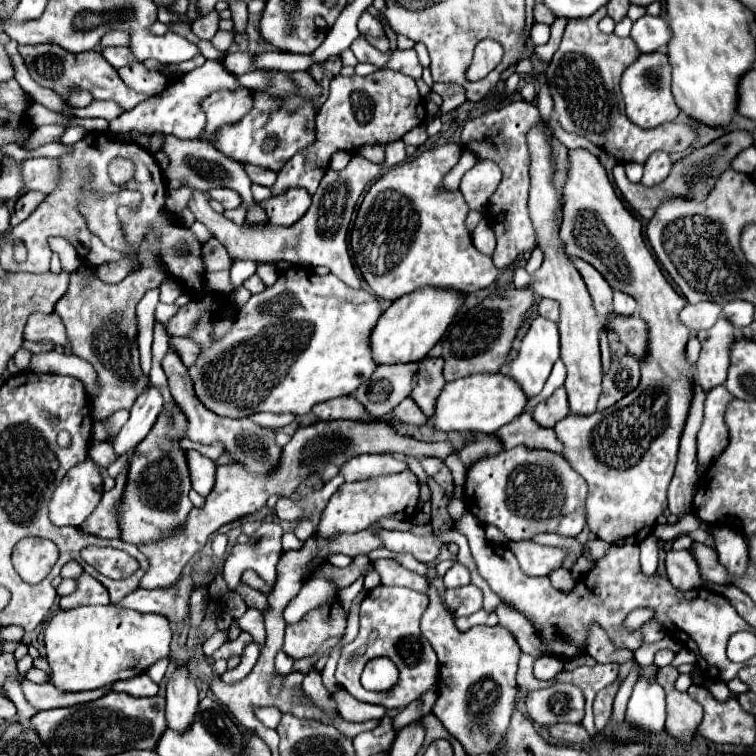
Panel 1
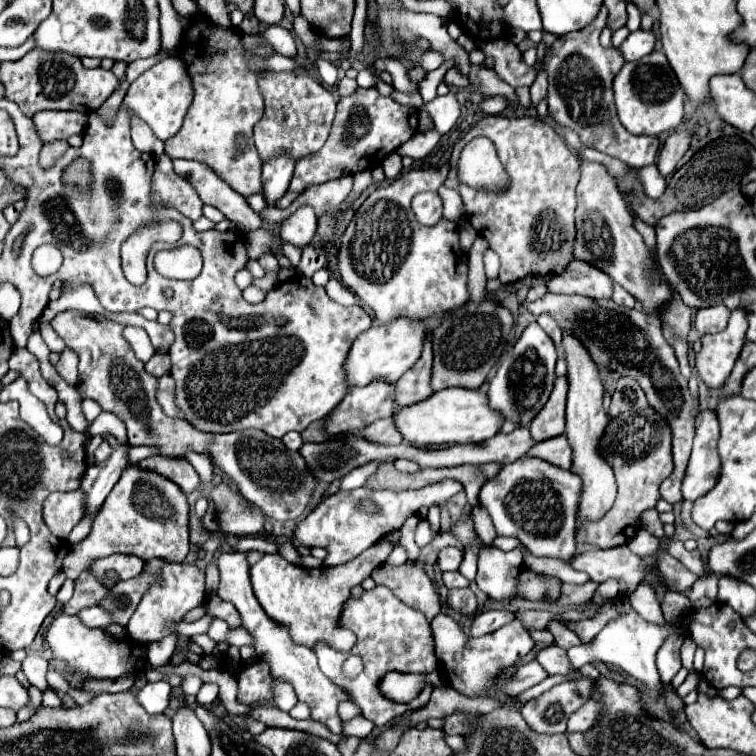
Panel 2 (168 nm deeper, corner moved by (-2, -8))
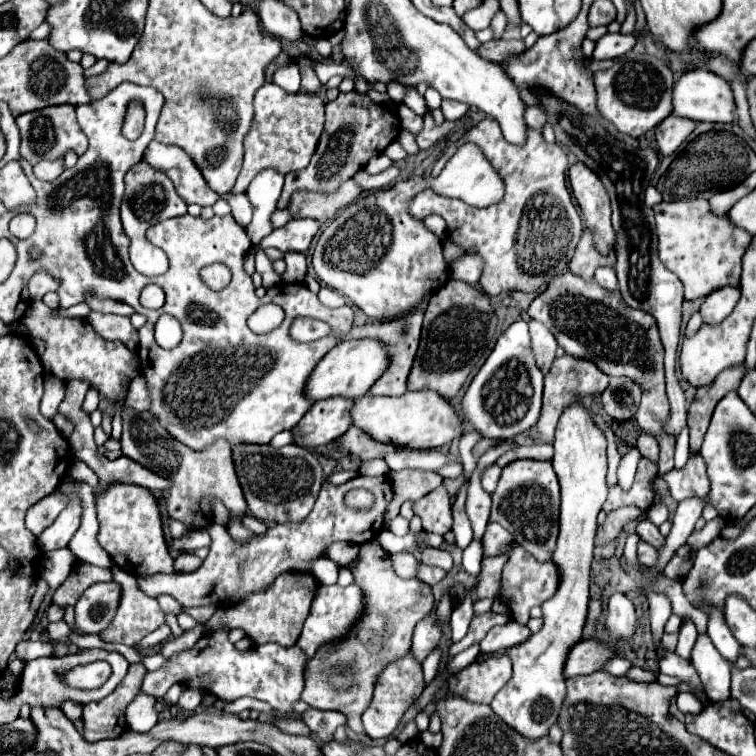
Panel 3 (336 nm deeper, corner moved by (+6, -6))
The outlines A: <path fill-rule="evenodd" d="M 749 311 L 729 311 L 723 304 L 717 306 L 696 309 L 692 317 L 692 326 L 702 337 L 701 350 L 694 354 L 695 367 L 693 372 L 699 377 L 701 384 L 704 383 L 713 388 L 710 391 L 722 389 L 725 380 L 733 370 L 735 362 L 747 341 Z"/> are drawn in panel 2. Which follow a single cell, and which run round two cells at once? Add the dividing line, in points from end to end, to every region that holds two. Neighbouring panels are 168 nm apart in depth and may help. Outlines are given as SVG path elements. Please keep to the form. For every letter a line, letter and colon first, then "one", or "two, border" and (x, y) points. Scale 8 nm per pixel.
A: two, border (731, 311), (727, 323), (722, 330), (704, 333), (701, 336)

